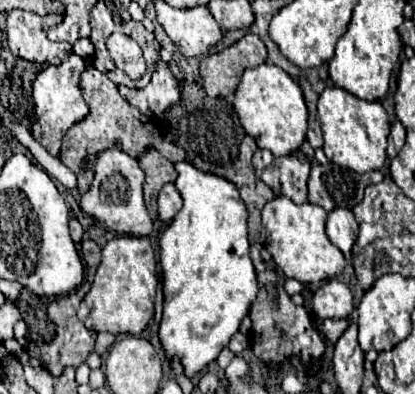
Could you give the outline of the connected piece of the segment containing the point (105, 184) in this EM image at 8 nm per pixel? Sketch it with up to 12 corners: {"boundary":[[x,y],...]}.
{"boundary":[[121,149],[85,157],[81,209],[117,233],[147,237],[143,169]]}

